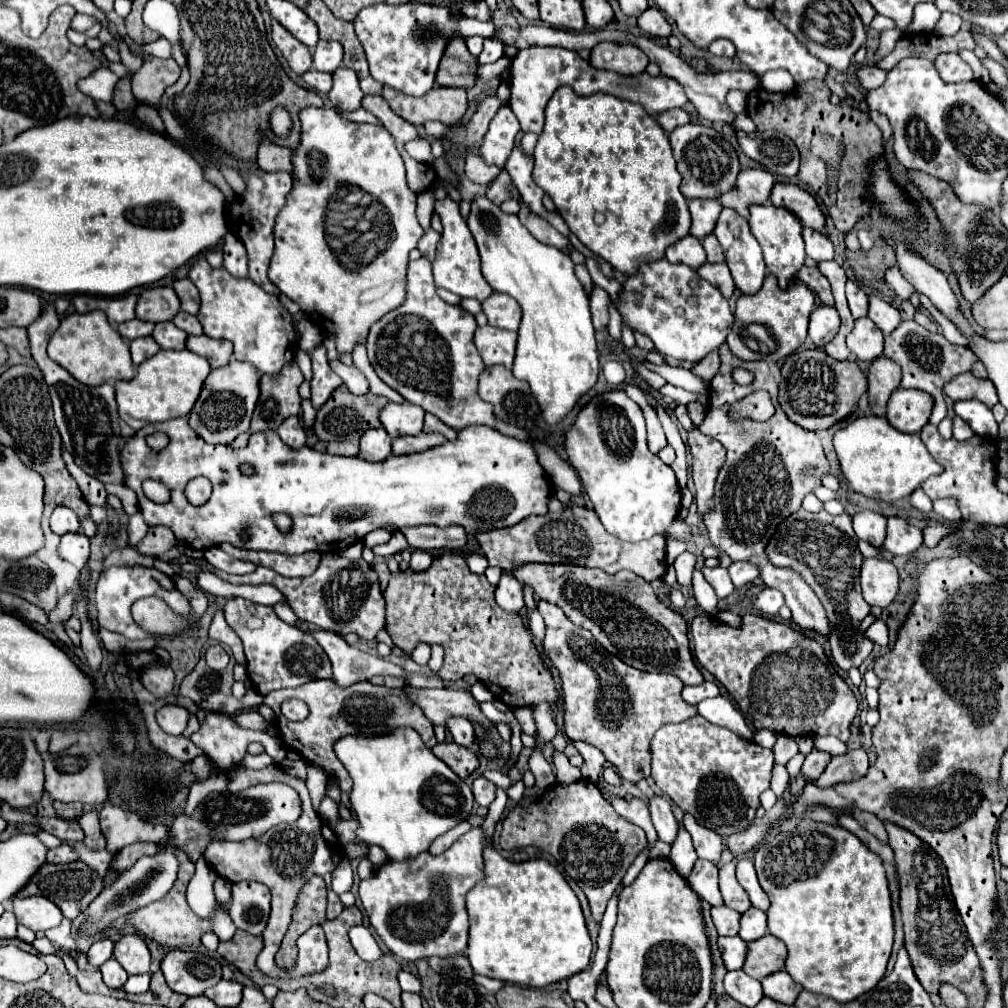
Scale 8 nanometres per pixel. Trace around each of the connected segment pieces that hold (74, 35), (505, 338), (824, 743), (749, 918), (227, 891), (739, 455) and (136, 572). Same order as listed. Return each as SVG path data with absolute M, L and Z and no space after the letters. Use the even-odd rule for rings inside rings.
M96 23L95 26L91 27L91 29L86 32L77 32L77 30L69 28L67 30L67 37L72 44L75 44L76 46L83 46L88 38L97 37L101 28L102 26L99 23ZM93 32L95 32L95 34L93 34Z
M483 326L475 330L475 346L485 362L485 366L501 364L505 368L513 366L515 358L515 344L517 344L517 332L507 332L493 326Z
M833 736L815 737L815 748L830 753L832 756L843 755L848 752L846 744Z
M749 908L743 916L741 916L741 930L739 936L745 942L753 942L761 936L767 934L767 916L763 910L757 908Z
M217 878L215 880L215 894L217 894L217 900L227 906L229 898L231 898L231 882L227 882L223 878Z
M727 344L719 348L719 356L721 368L711 380L707 416L699 426L705 436L715 438L727 450L727 462L721 468L715 484L715 510L705 516L709 540L731 560L755 562L761 568L765 586L777 588L785 594L785 604L793 612L793 622L801 630L815 630L821 636L829 636L831 626L825 608L815 592L795 570L773 566L765 554L765 546L771 534L777 530L779 522L799 510L805 494L813 492L815 486L821 484L821 476L829 472L829 462L823 454L823 446L813 432L795 426L795 422L791 422L787 414L783 414L777 402L777 380L773 378L767 362L743 362L731 354ZM737 366L747 368L755 374L755 382L751 386L739 386L733 382L731 370ZM753 390L769 390L775 414L765 422L755 422L751 418L731 420L729 410L735 402L739 402L739 394L751 394Z
M123 566L123 568L109 568L97 582L97 590L95 590L95 606L97 606L97 624L111 630L111 632L117 632L121 636L125 636L127 640L141 640L141 638L149 638L151 634L147 634L147 630L143 630L131 616L131 606L135 600L139 598L147 598L147 596L157 596L157 598L163 598L167 602L167 606L179 614L181 618L187 620L187 626L177 630L177 634L173 636L167 636L167 640L173 640L177 636L181 636L183 632L187 630L195 630L199 628L199 618L193 618L191 614L191 606L187 602L187 598L175 588L173 580L167 578L165 574L161 574L159 570L155 568L141 568L141 566Z

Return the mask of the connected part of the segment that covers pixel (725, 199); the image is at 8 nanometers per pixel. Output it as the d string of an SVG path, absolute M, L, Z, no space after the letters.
M747 168L739 172L737 184L719 200L725 208L733 208L739 216L749 218L751 204L765 204L773 188L773 176L759 168Z

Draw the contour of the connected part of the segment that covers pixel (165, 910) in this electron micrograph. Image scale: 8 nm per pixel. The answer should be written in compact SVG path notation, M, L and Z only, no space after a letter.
M179 852L179 878L175 882L175 886L167 892L165 898L161 898L159 902L153 902L137 912L133 912L131 916L131 924L141 932L145 934L147 938L159 942L161 946L169 946L169 948L197 948L201 944L201 934L209 932L211 930L211 924L205 922L203 918L199 918L195 912L191 912L187 900L185 900L185 888L191 880L191 876L195 874L195 864L189 862L187 856L183 856Z

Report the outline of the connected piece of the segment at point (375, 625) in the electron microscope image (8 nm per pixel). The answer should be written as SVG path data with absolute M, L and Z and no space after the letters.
M343 556L323 558L319 568L311 576L305 576L305 578L285 578L269 568L257 568L251 574L233 576L227 572L217 572L215 568L209 568L205 564L197 564L193 560L182 564L181 568L185 572L211 570L219 578L223 578L231 584L273 584L287 598L291 610L297 614L299 620L311 622L311 624L319 626L321 630L329 630L339 636L347 636L349 632L355 632L361 640L375 640L377 634L387 624L385 600L383 600L377 572L365 560L349 560Z

